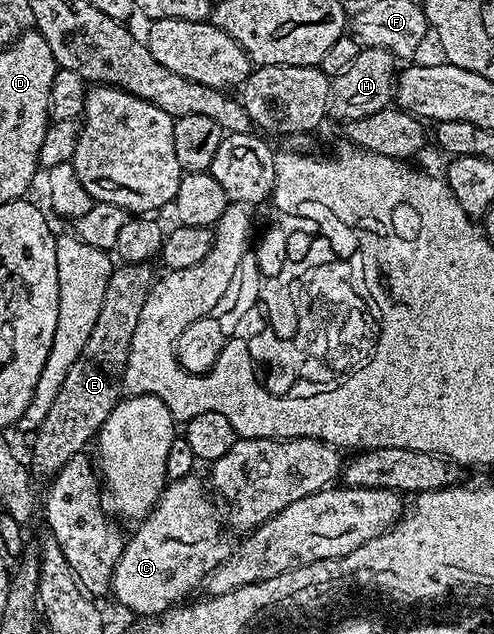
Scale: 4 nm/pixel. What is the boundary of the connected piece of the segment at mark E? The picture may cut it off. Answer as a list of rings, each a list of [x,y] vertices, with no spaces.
[[[130,262],[112,269],[93,332],[89,332],[85,348],[77,360],[73,360],[48,415],[34,431],[29,470],[36,479],[54,478],[73,456],[84,453],[88,449],[87,441],[98,435],[105,420],[120,402],[121,379],[123,369],[127,367],[129,348],[133,344],[133,332],[137,332],[141,308],[145,308],[145,300],[155,283],[152,268],[150,263]]]

